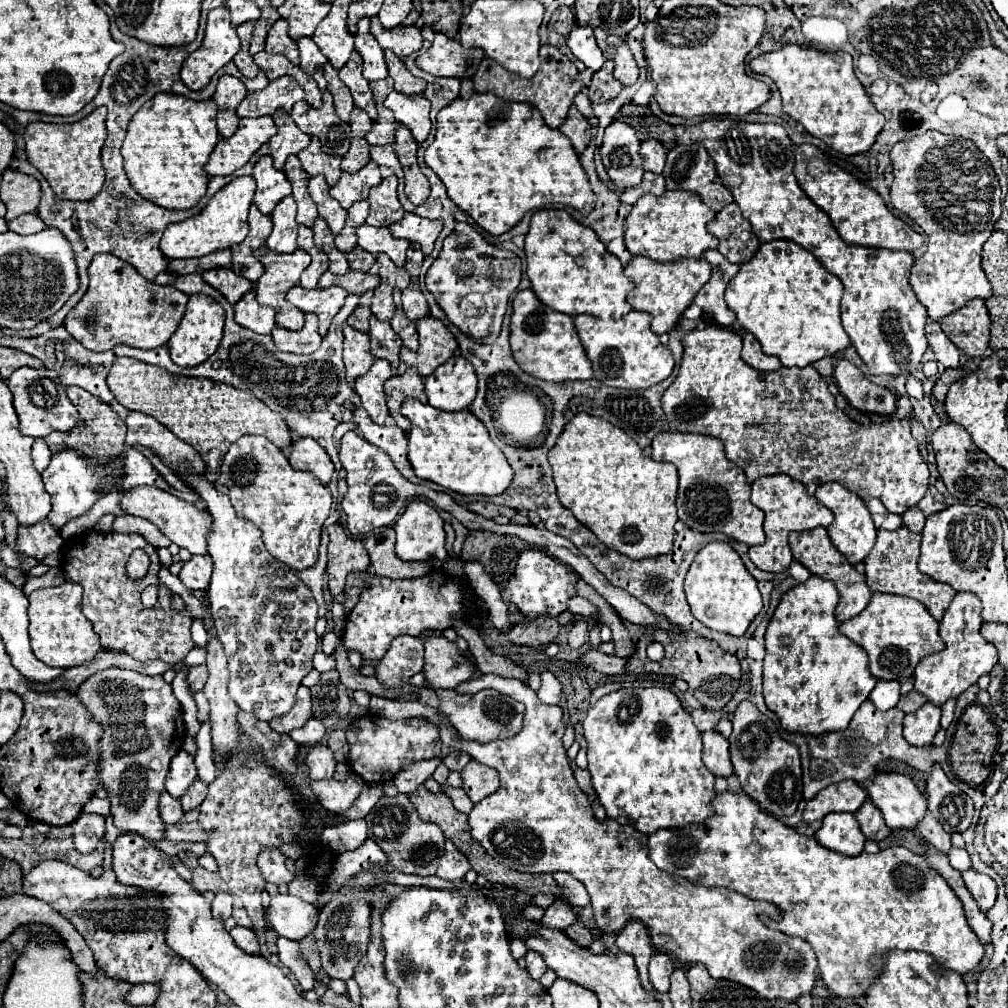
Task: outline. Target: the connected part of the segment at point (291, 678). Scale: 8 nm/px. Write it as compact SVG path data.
M205 476L189 478L189 486L205 500L207 512L213 518L213 528L207 538L209 554L213 558L213 574L207 592L215 618L215 628L229 662L229 694L241 710L253 714L259 722L271 724L271 720L287 714L293 708L295 692L301 686L301 680L313 668L313 654L317 652L315 598L289 566L277 562L265 550L261 542L261 530L257 530L251 522L235 516L229 496L219 494Z

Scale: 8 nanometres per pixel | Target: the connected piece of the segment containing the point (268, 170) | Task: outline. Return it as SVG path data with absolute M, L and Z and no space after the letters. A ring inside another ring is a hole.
M269 156L259 158L253 168L253 178L257 180L257 192L253 202L265 214L271 214L277 202L291 194L291 182L287 180L283 170L277 170L273 166L273 160Z

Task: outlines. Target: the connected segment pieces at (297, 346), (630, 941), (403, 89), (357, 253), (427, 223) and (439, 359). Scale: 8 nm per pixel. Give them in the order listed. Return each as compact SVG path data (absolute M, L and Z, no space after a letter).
M313 312L305 314L305 326L297 332L275 326L271 332L275 346L281 352L291 352L291 354L311 354L319 348L321 336L317 332L317 316Z
M633 920L633 922L627 922L625 928L617 934L617 942L621 952L625 954L631 954L635 958L635 964L637 964L637 970L639 970L639 980L641 980L641 986L653 994L657 1000L661 994L657 994L657 990L653 990L651 982L649 982L649 976L647 976L647 964L649 964L649 958L653 954L653 946L649 942L649 934L647 934L647 928Z
M385 50L385 62L389 68L389 76L395 80L395 90L401 94L421 94L427 86L425 80L415 78L403 64L401 58L397 58L391 50Z
M355 246L353 250L349 250L345 256L349 260L349 266L355 268L355 270L369 270L373 266L373 262L375 262L375 256L369 254L367 250L359 248L359 246Z
M405 214L399 222L393 222L389 226L389 230L391 230L391 234L395 238L405 238L409 242L421 244L423 254L429 256L431 250L433 250L435 240L437 240L437 236L443 230L443 222L427 220L427 218L421 218L417 214Z
M425 316L415 324L419 334L419 348L417 352L401 348L401 364L397 374L403 374L407 368L417 368L421 376L429 376L455 354L457 340L437 318Z

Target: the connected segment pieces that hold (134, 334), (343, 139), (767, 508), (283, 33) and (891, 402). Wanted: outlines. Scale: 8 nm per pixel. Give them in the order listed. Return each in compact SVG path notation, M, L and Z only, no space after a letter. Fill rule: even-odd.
M97 254L89 266L89 288L77 306L67 314L65 328L85 348L105 352L115 344L135 348L157 348L167 344L187 304L187 294L173 286L149 282L127 262L113 254Z
M327 90L323 92L323 106L319 110L299 100L291 110L291 118L305 134L317 136L321 140L321 148L325 154L343 156L349 150L351 128L337 118L333 110L333 98Z
M761 476L751 484L751 502L765 512L765 524L763 530L767 534L767 540L763 544L749 548L751 562L765 572L783 572L789 568L793 556L789 550L787 536L793 530L813 530L817 526L829 526L833 522L833 512L825 508L821 502L817 502L815 496L809 496L805 492L805 486L789 476Z
M279 18L275 22L275 26L269 30L267 34L267 46L265 46L265 52L269 54L283 54L287 56L293 64L299 64L299 50L297 50L297 44L295 40L289 38L287 34L287 22L285 18Z
M841 360L835 366L833 378L841 390L841 394L847 398L847 402L861 410L861 412L873 412L873 414L883 414L889 416L895 412L895 404L897 404L897 396L887 390L881 388L877 384L873 384L871 380L867 380L863 376L863 372L851 364L849 360Z

